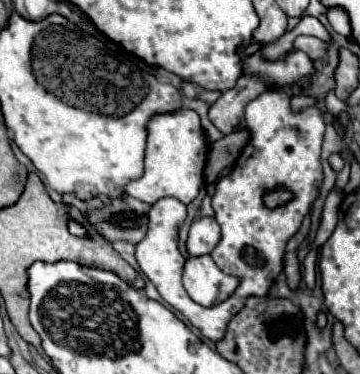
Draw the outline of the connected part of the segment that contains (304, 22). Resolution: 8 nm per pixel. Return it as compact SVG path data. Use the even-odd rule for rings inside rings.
M303 16L299 20L299 24L293 28L293 32L295 32L295 36L297 34L311 34L311 36L317 36L319 40L323 40L323 42L331 40L327 28L317 18L313 18L313 16Z

